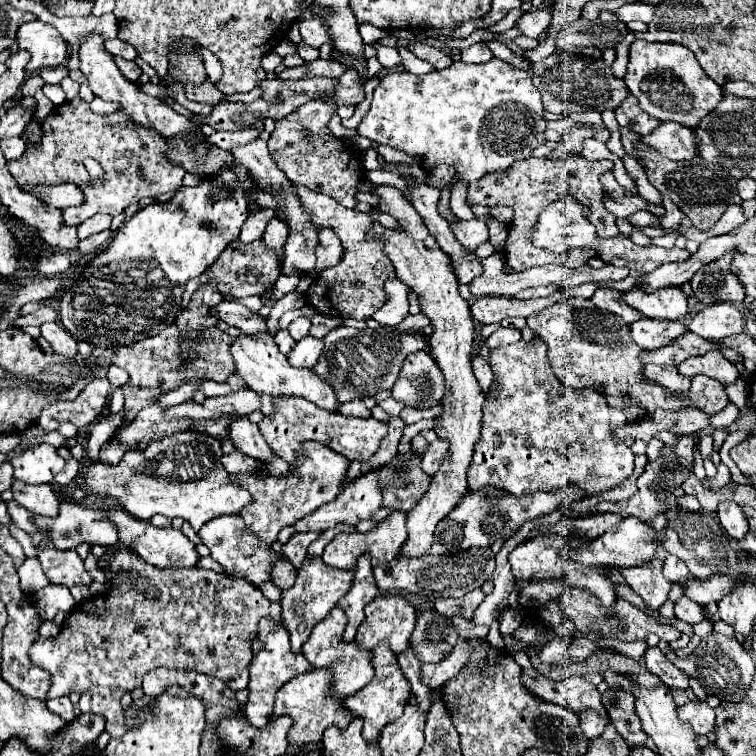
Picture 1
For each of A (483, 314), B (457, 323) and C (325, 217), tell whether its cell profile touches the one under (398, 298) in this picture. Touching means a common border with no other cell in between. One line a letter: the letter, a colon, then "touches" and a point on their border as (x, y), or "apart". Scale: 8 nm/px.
A: apart
B: touches (405, 283)
C: touches (385, 295)

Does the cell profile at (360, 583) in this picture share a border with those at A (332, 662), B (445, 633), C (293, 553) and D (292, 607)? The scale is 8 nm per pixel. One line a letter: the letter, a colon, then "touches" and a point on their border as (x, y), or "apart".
A: touches (346, 625)
B: apart
C: apart
D: touches (348, 589)

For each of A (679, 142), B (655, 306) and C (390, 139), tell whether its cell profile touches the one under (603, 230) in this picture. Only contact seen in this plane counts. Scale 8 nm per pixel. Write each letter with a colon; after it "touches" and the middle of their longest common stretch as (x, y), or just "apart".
A: apart
B: apart
C: touches (500, 171)

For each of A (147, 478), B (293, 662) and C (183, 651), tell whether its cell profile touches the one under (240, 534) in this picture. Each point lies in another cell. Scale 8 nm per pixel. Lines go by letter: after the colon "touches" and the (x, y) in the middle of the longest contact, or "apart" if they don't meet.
A: touches (215, 518)
B: apart
C: touches (241, 578)

